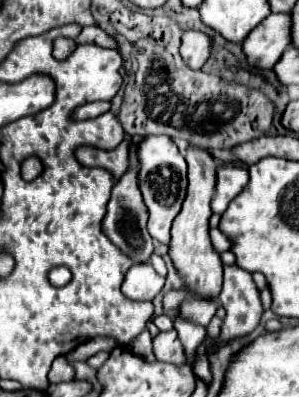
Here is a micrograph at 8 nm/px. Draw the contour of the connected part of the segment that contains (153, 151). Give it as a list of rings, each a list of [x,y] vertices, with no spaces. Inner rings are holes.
[[[146,136],[138,146],[138,162],[138,186],[150,214],[148,232],[152,238],[168,244],[170,224],[180,212],[180,206],[186,196],[186,160],[168,136]]]

